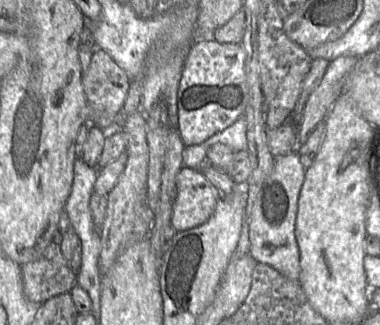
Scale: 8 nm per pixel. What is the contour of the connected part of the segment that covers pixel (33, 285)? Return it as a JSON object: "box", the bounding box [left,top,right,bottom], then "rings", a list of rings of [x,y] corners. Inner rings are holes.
{"box":[21,241,77,303],"rings":[[[53,241],[37,259],[22,265],[21,272],[24,294],[36,303],[70,292],[77,283],[60,245]]]}

